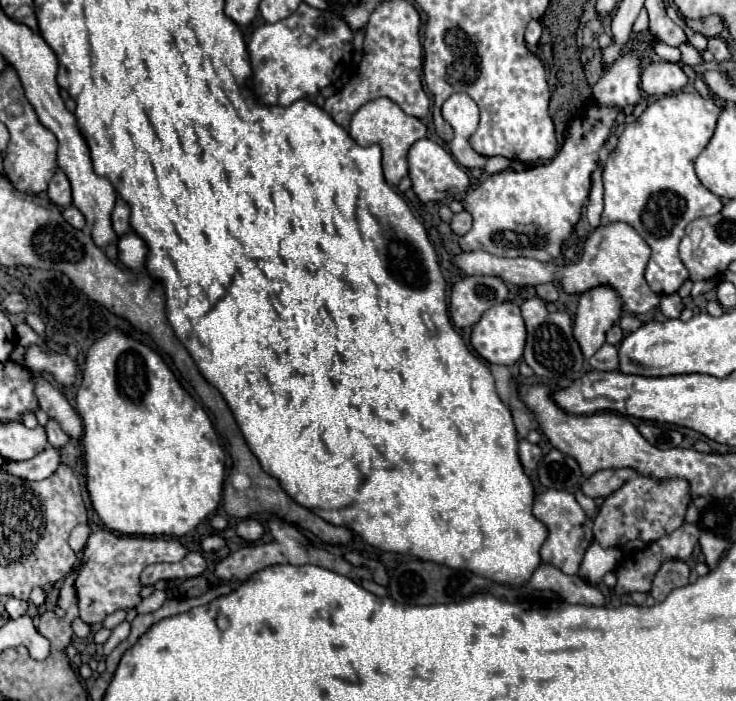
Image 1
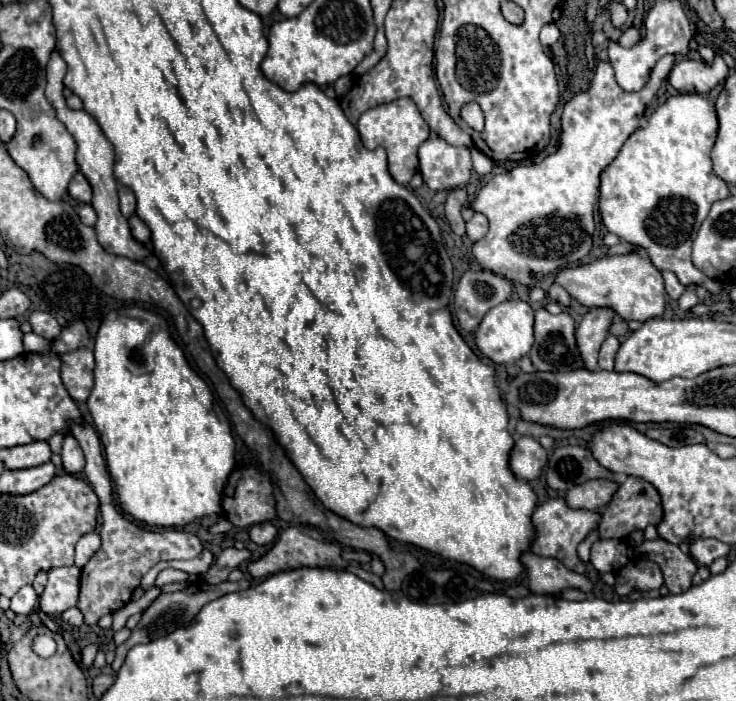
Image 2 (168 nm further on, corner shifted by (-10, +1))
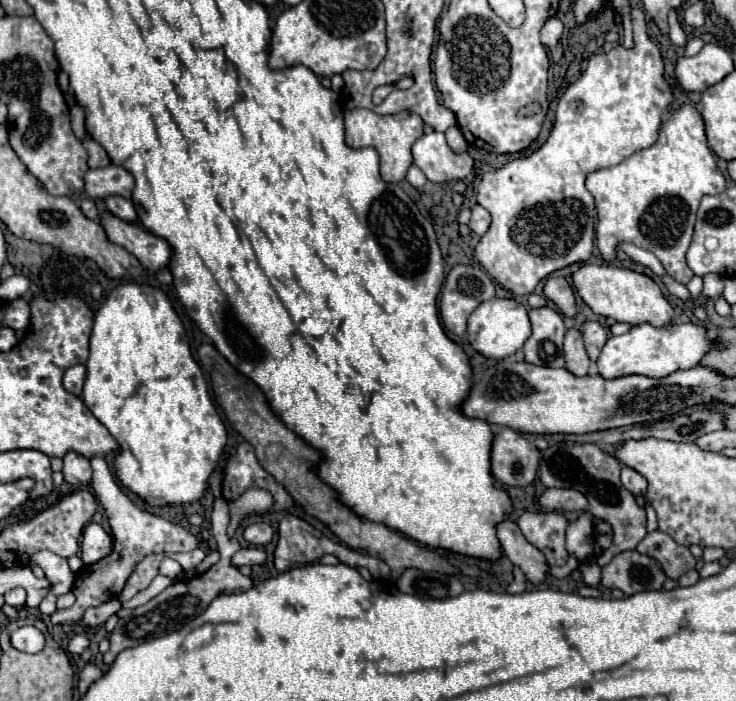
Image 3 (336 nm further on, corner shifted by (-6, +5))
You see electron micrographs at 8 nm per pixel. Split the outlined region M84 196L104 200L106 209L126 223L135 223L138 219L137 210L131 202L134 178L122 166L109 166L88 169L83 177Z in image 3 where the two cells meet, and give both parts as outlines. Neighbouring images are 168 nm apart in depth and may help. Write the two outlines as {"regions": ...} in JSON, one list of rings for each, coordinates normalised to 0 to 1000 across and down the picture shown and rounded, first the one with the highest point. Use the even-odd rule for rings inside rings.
{"regions":[[[[149,233],[148,237],[120,241],[113,252],[114,280],[141,285],[151,280],[163,280],[171,284],[178,284],[179,271],[183,265],[182,254],[177,245],[168,243],[166,237],[156,237]]],[[[151,280],[141,284],[141,291],[148,302],[152,302],[164,314],[170,314],[171,318],[183,318],[188,312],[186,300],[181,294],[178,284],[171,284],[163,280]]]]}

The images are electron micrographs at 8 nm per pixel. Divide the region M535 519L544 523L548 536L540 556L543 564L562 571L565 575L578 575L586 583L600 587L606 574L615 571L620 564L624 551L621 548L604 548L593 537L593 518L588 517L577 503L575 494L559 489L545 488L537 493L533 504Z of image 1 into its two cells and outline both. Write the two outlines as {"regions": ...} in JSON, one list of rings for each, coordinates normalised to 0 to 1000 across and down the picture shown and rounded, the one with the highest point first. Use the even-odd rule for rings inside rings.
{"regions":[[[[740,696],[738,702],[728,705],[724,733],[745,756],[742,772],[734,783],[738,805],[750,807],[768,820],[785,819],[796,785],[808,773],[806,739],[796,735],[793,726],[784,718],[781,705],[749,696]]],[[[804,773],[793,790],[784,820],[796,832],[815,837],[818,826],[825,817],[838,812],[846,793],[844,782],[821,782],[813,773]]]]}

